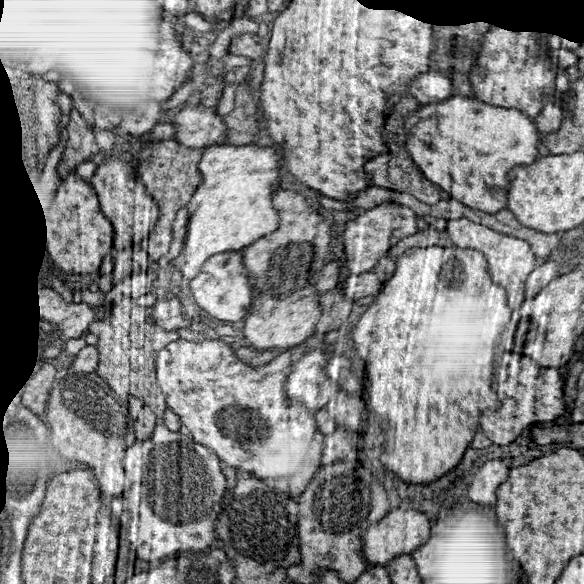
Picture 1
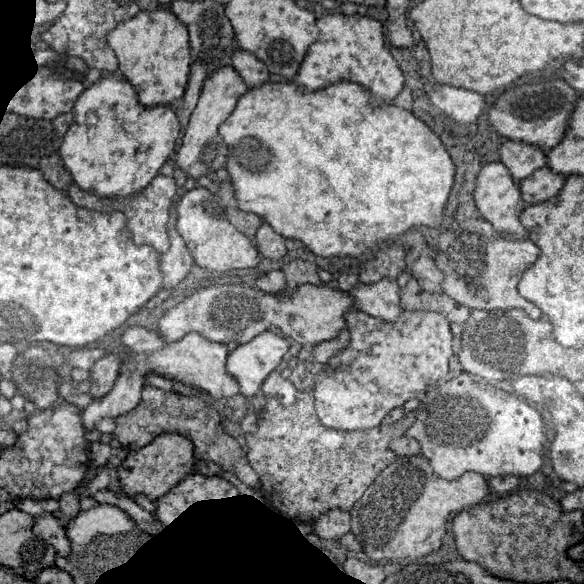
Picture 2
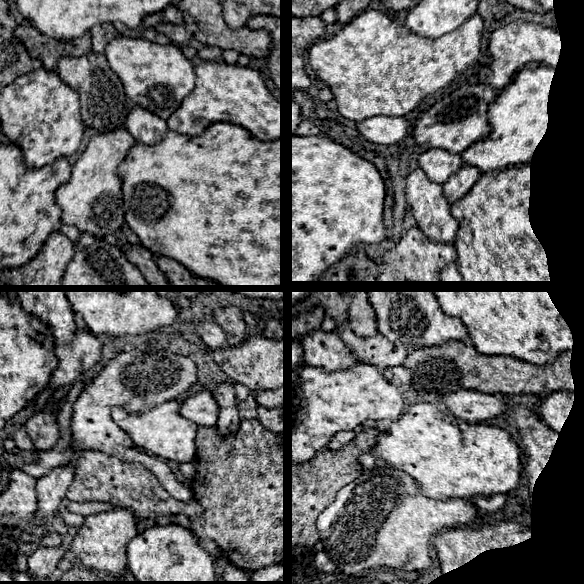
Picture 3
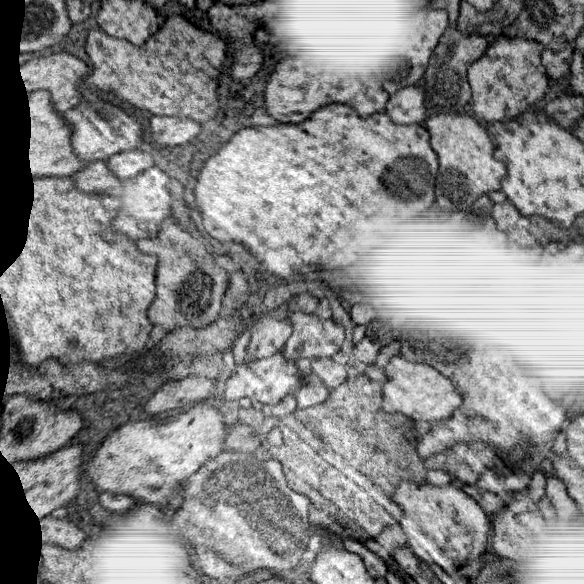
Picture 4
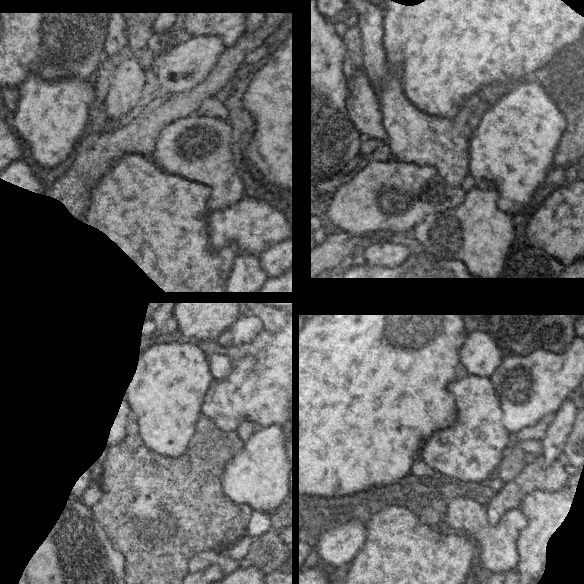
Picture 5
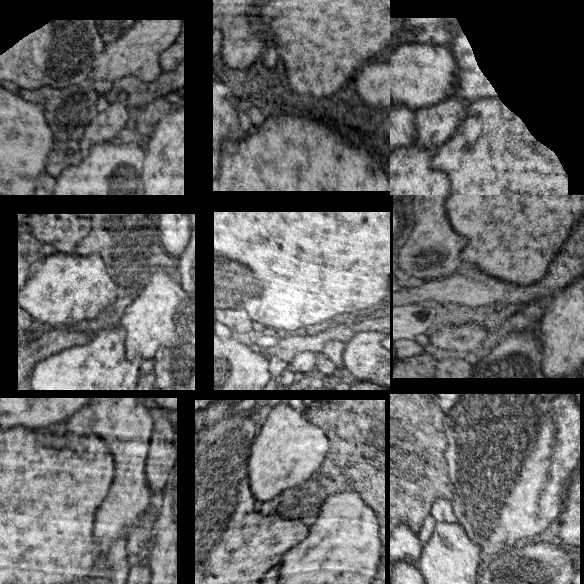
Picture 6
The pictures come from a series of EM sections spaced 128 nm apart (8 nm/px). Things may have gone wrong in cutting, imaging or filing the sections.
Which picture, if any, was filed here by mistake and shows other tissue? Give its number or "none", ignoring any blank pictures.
none

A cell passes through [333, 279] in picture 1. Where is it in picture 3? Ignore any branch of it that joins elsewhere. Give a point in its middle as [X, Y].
[214, 337]

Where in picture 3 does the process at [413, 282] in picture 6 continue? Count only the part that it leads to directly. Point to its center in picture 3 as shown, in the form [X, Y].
[361, 316]

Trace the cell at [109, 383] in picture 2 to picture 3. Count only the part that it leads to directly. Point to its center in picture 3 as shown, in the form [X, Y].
[44, 430]

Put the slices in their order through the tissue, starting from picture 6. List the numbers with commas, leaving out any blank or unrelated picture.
6, 5, 4, 3, 2, 1

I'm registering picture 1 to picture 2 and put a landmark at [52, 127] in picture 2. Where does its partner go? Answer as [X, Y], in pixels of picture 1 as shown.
[477, 86]

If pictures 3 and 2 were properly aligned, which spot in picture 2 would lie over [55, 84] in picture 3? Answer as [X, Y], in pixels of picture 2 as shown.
[167, 32]

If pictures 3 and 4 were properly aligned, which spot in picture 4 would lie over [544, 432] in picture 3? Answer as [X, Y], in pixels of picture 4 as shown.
[76, 441]

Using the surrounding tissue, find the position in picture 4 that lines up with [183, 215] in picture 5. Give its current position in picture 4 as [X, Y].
[114, 265]

